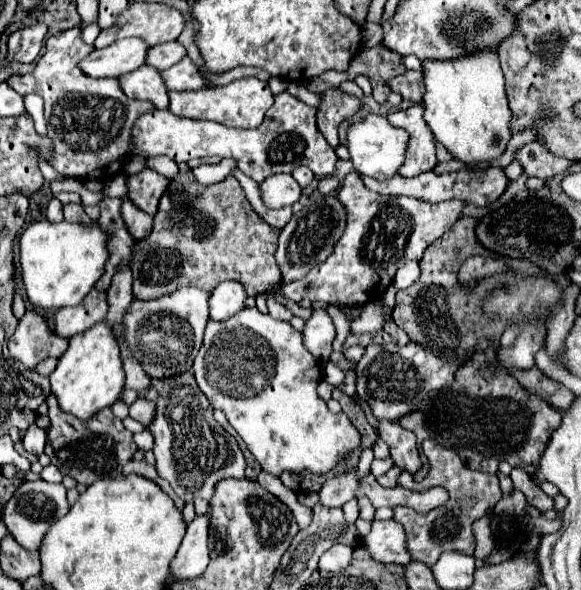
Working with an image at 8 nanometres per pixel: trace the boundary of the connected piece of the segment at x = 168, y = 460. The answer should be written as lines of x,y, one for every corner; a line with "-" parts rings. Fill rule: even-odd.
184,372
184,374
174,374
172,378
150,378
152,388
158,390
158,400
156,400
156,414
152,424
148,426
148,432
154,436
154,456
156,456
156,470
158,474
172,486
172,490
184,500
184,502
194,502
194,498
202,498
210,502
216,482
220,478
244,478
246,470
246,460
244,454
232,434
228,434
212,416
212,404
208,398
202,394
198,388
194,374

